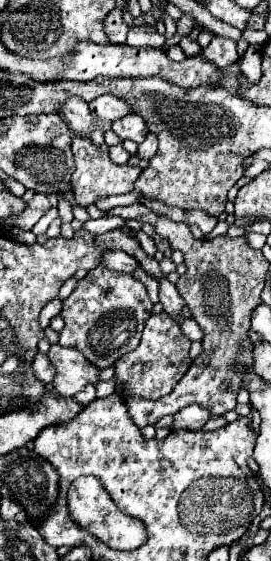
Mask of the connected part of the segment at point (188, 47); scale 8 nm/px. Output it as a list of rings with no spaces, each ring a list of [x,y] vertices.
[[[185,35],[185,37],[181,37],[181,41],[179,41],[179,47],[183,49],[183,53],[185,53],[187,57],[191,57],[191,55],[197,55],[197,53],[201,51],[199,43],[197,43],[197,41],[193,41],[193,39],[189,39],[187,35]]]

